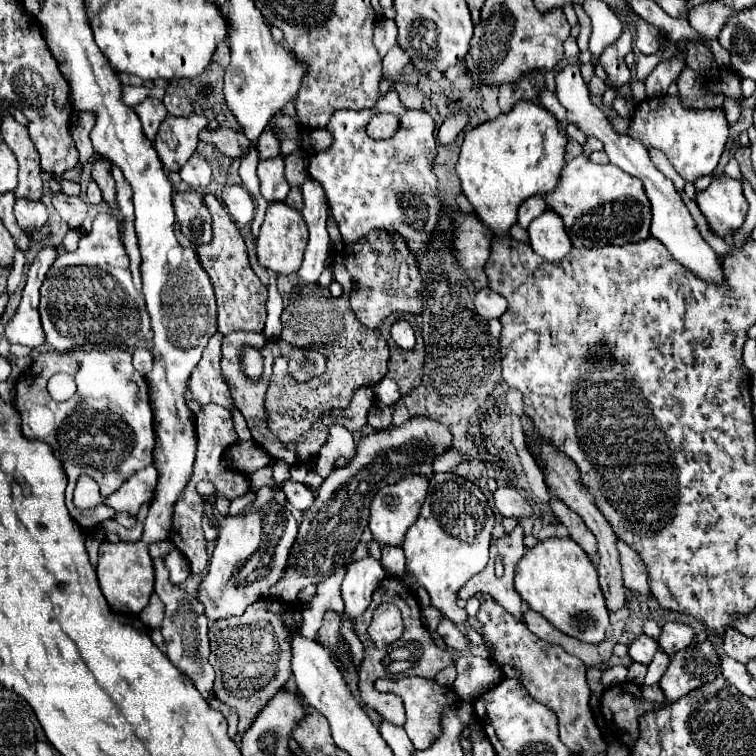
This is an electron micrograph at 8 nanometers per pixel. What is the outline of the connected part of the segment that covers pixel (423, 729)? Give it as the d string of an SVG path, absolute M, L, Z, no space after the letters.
M402 677L402 679L378 679L376 681L378 691L392 691L398 697L402 697L404 707L406 707L406 723L404 729L414 743L416 749L428 749L430 743L440 735L440 713L446 705L454 703L458 697L452 689L440 687L434 679L424 679L424 677Z

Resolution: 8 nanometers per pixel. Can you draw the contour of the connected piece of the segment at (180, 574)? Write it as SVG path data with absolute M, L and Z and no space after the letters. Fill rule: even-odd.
M180 551L168 553L166 559L164 559L164 565L166 565L166 569L170 571L170 581L172 581L174 585L184 583L186 577L190 575L190 573L188 573L188 563L186 563L186 559L184 559L184 555L182 555Z

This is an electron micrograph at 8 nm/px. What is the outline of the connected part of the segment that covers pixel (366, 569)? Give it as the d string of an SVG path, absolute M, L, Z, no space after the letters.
M364 557L352 561L346 567L346 575L342 581L342 599L344 599L344 613L348 617L360 617L372 601L372 593L384 579L384 569L378 559Z

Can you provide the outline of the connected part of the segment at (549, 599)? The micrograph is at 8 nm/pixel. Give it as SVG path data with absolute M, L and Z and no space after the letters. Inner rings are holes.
M550 537L530 547L516 567L514 583L520 597L566 635L576 635L584 643L600 643L592 641L594 633L606 633L610 627L598 571L584 555L584 549L568 537Z

